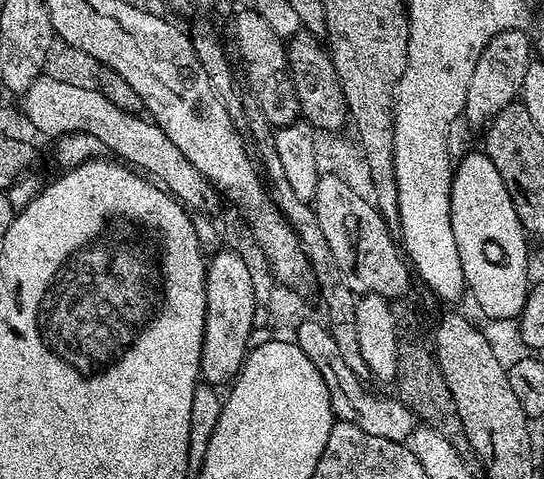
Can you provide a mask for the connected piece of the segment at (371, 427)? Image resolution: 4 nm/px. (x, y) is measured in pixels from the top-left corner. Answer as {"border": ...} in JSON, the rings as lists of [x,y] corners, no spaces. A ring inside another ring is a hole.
{"border":[[[302,319],[297,327],[296,344],[307,358],[311,358],[311,366],[319,370],[319,378],[327,386],[327,394],[331,402],[331,410],[334,417],[342,424],[350,424],[359,430],[367,430],[367,434],[375,434],[375,438],[387,438],[388,440],[408,441],[413,435],[413,429],[418,427],[419,421],[413,412],[400,401],[389,396],[376,396],[368,392],[366,381],[360,380],[354,371],[343,362],[339,356],[335,339],[329,333],[328,327],[320,320]],[[321,322],[321,324],[320,324]]]}

